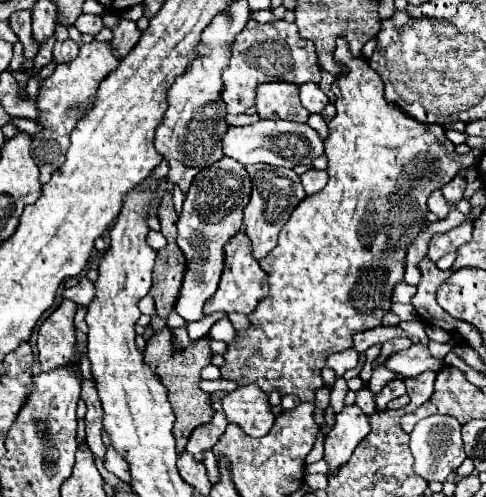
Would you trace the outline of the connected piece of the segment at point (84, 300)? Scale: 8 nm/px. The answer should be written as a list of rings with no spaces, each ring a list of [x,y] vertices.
[[[84,276],[84,278],[80,278],[80,282],[78,282],[74,288],[66,288],[66,290],[64,290],[64,298],[74,300],[76,304],[88,306],[88,304],[90,304],[90,300],[94,298],[94,292],[96,292],[94,282],[92,282],[92,280],[88,280],[88,278]]]

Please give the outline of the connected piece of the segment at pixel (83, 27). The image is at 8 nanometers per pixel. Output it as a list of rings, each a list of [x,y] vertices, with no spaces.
[[[80,14],[74,26],[76,26],[82,34],[92,34],[92,36],[96,36],[96,34],[104,28],[104,22],[102,22],[102,16],[98,16],[98,14]]]

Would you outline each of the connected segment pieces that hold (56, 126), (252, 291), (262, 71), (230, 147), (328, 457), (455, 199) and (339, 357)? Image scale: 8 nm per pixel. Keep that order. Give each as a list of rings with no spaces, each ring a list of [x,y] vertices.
[[[92,40],[88,44],[80,46],[80,54],[76,60],[68,64],[60,64],[56,72],[40,82],[38,92],[38,108],[42,108],[42,122],[44,132],[36,138],[32,138],[32,152],[34,162],[40,168],[40,182],[46,184],[52,176],[52,172],[62,166],[62,160],[66,156],[66,148],[70,146],[70,134],[78,120],[90,112],[90,104],[94,104],[98,86],[106,78],[106,72],[112,72],[118,68],[118,56],[110,42],[98,42]]]
[[[240,230],[224,246],[224,270],[222,270],[222,278],[220,278],[216,294],[210,300],[206,300],[204,314],[210,314],[214,310],[224,310],[228,314],[230,312],[250,314],[254,310],[254,306],[258,304],[258,300],[262,300],[262,296],[266,296],[266,292],[268,292],[268,272],[264,272],[262,266],[260,266],[260,260],[254,258],[254,254],[252,254],[252,242],[250,242],[246,230]]]
[[[248,20],[246,28],[234,40],[234,54],[228,68],[222,72],[222,98],[226,102],[228,114],[242,114],[250,106],[254,106],[256,88],[264,82],[292,82],[292,84],[306,84],[306,82],[320,82],[320,68],[314,44],[298,36],[298,28],[290,22],[276,20],[272,24],[260,24],[256,20]]]
[[[260,120],[250,126],[230,126],[226,136],[222,138],[224,156],[238,160],[240,164],[268,164],[274,168],[294,168],[298,164],[312,164],[314,158],[324,154],[324,140],[318,136],[314,128],[302,122],[286,122],[286,120]]]
[[[356,404],[344,406],[342,412],[336,414],[336,424],[324,440],[324,460],[330,466],[328,474],[336,472],[342,466],[342,462],[350,460],[352,452],[368,432],[368,416]]]
[[[458,174],[450,184],[446,184],[442,188],[442,194],[444,194],[450,208],[456,208],[456,204],[464,198],[464,190],[466,190],[466,180],[462,176],[458,176]]]
[[[348,348],[346,352],[340,352],[340,354],[332,354],[332,356],[328,356],[328,358],[326,358],[326,366],[332,368],[332,370],[336,372],[338,378],[342,378],[346,370],[358,366],[358,354],[352,352],[352,348]]]

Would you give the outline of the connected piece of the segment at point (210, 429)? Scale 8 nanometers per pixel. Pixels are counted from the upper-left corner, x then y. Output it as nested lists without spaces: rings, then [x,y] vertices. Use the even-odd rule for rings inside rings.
[[[216,411],[212,422],[194,428],[194,432],[190,434],[190,440],[186,444],[186,450],[190,454],[194,454],[196,460],[202,460],[202,452],[208,450],[208,448],[212,448],[218,442],[218,438],[226,430],[226,424],[228,424],[228,420],[226,420],[224,412]]]

